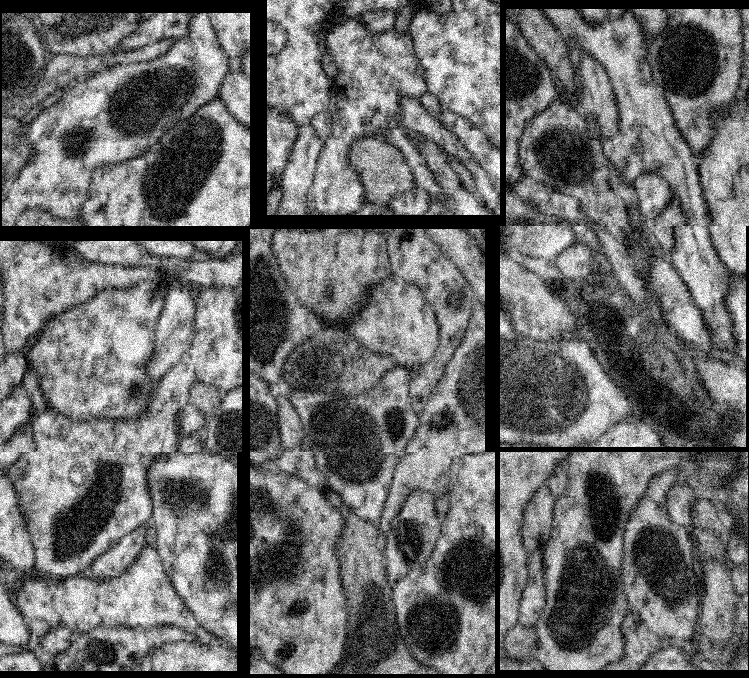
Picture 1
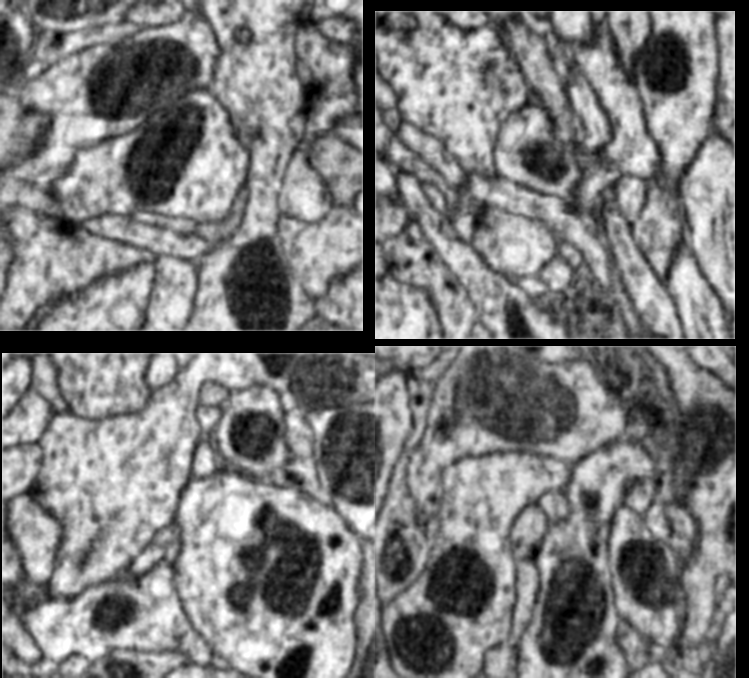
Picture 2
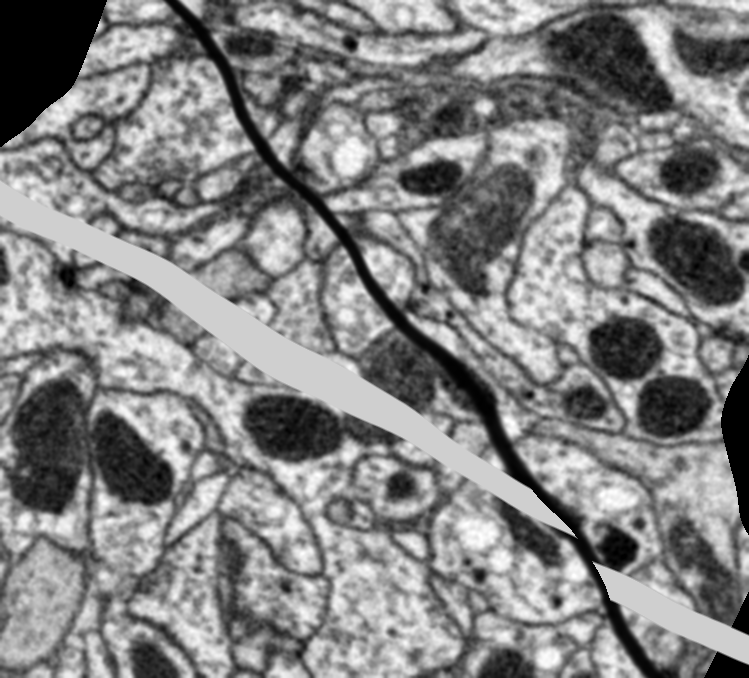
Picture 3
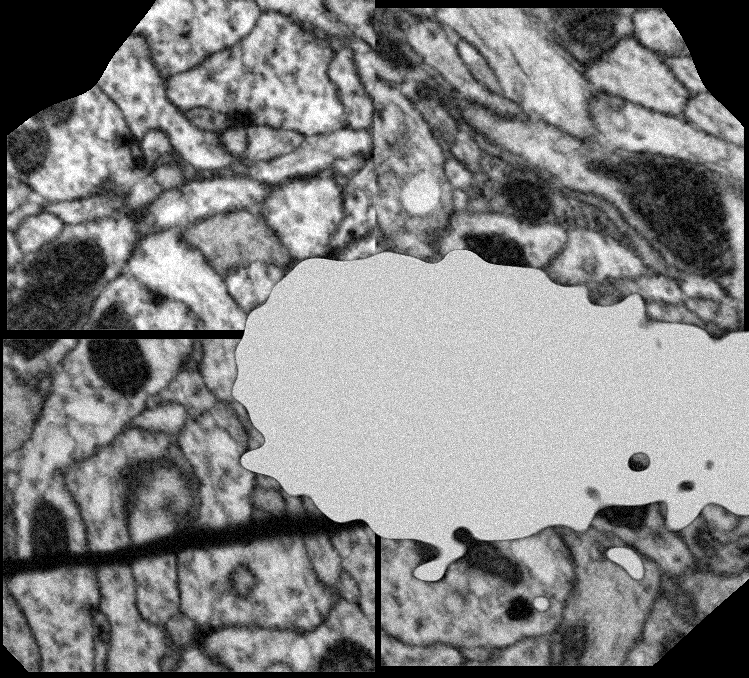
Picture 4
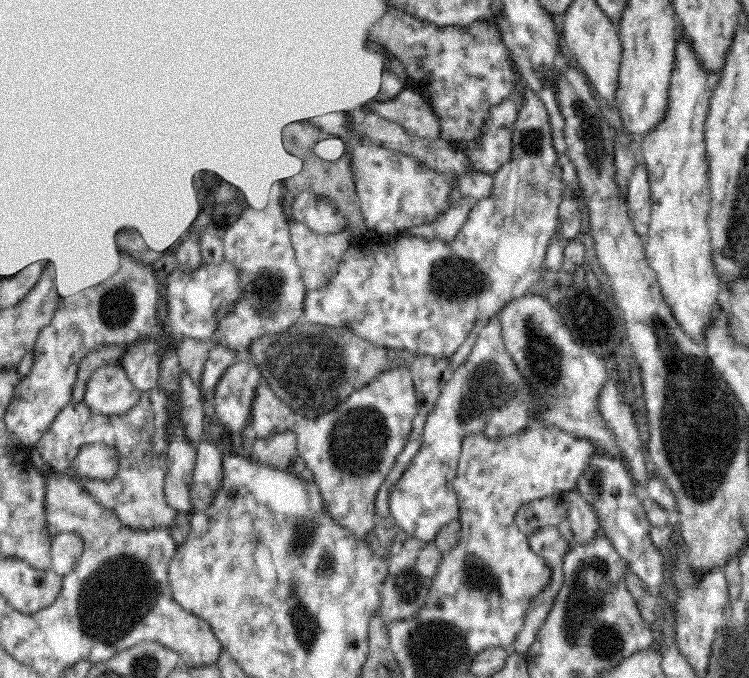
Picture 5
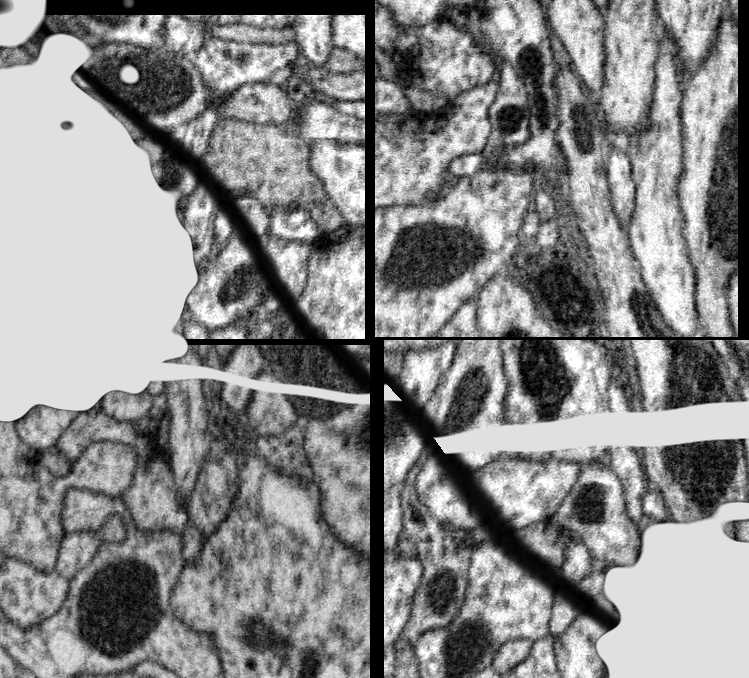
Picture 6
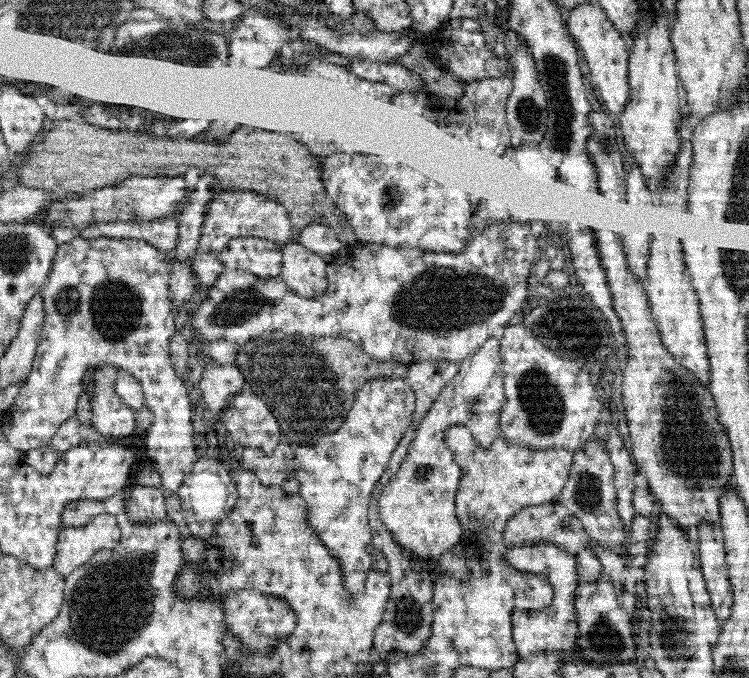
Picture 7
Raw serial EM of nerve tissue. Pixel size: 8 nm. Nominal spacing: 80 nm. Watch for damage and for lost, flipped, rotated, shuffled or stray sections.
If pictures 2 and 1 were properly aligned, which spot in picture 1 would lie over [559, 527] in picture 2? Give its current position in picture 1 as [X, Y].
[571, 511]

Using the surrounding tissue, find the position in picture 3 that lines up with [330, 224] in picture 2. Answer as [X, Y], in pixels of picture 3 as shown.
[282, 302]

